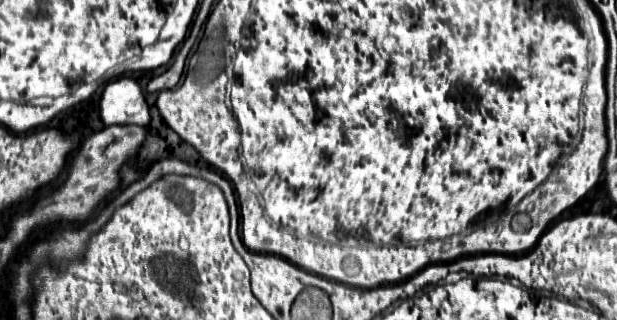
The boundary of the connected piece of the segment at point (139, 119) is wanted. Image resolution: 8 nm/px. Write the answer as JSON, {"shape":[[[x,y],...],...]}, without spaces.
{"shape":[[[120,78],[110,82],[104,88],[102,100],[100,100],[100,118],[106,126],[112,124],[142,124],[148,126],[150,124],[150,108],[146,102],[146,96],[140,88],[140,84],[134,78]]]}

